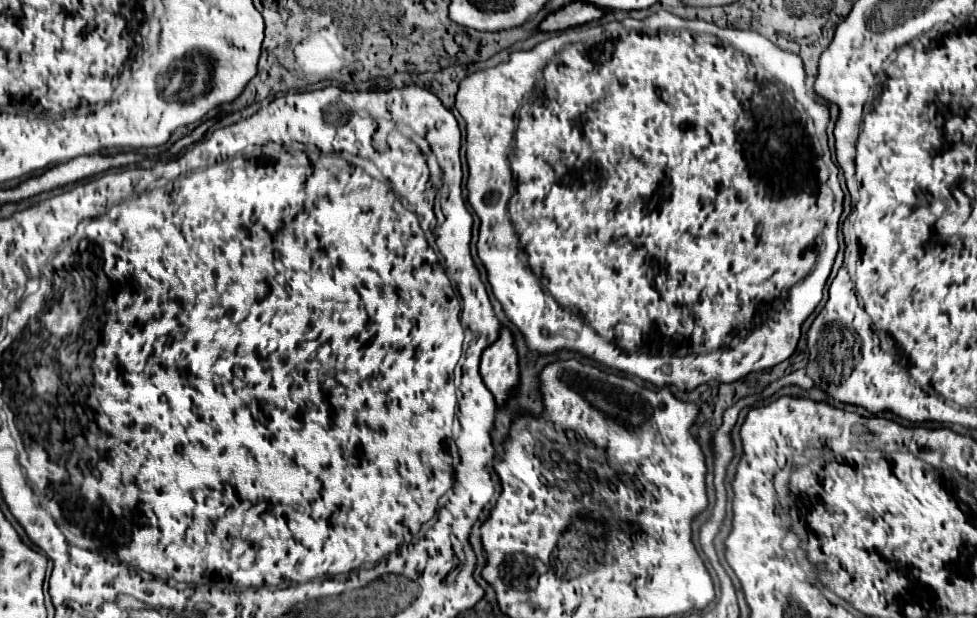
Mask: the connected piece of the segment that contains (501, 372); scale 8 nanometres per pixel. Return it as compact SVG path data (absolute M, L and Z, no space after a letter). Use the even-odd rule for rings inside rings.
M502 327L498 339L482 353L480 373L496 403L502 405L510 389L518 385L518 351L508 327Z

